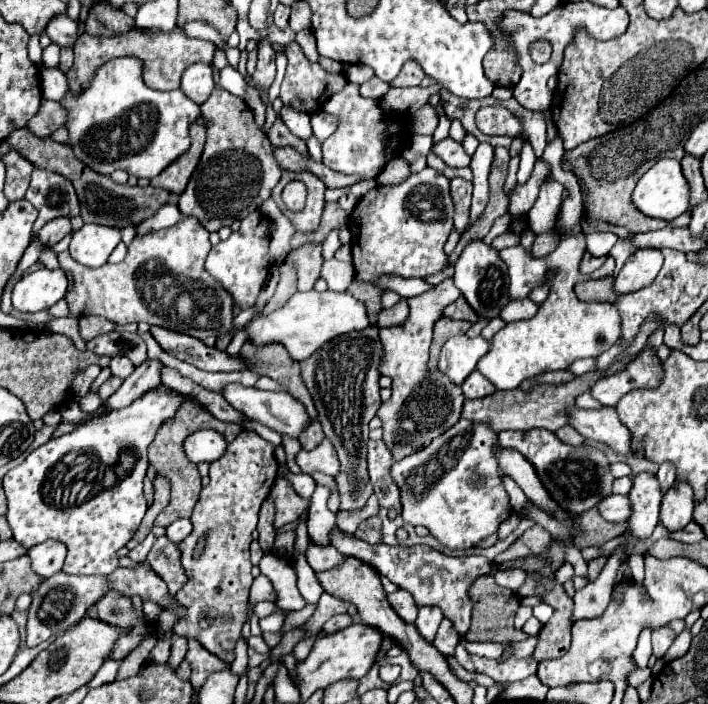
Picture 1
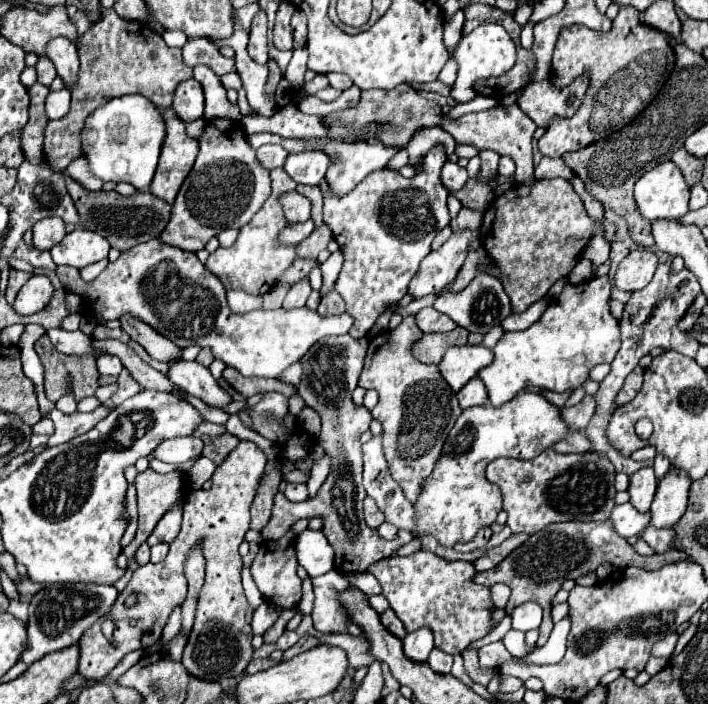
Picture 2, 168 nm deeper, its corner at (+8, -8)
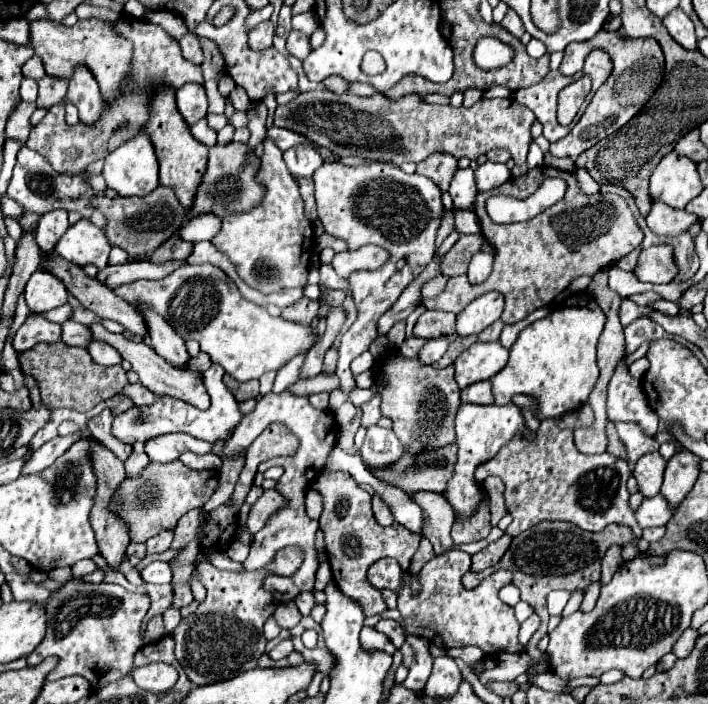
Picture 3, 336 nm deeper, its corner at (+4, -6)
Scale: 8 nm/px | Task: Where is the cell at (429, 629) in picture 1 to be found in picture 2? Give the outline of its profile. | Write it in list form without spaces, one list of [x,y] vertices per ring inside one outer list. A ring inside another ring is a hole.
[[[422,627],[410,635],[404,637],[402,641],[404,655],[414,661],[414,663],[426,663],[430,651],[434,649],[434,635],[428,631],[428,627]]]

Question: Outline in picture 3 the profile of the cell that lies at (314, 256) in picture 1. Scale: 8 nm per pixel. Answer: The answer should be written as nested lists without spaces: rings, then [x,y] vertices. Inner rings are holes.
[[[302,297],[300,301],[296,301],[294,305],[288,305],[282,309],[282,317],[284,319],[292,319],[292,321],[298,321],[298,323],[312,323],[312,319],[316,317],[320,309],[320,303],[316,299],[308,299],[308,297]]]

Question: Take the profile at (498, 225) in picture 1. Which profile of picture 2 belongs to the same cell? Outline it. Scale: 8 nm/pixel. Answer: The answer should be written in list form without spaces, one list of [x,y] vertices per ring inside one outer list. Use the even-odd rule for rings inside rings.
[[[406,317],[396,329],[370,339],[364,371],[358,379],[360,387],[376,389],[380,395],[378,405],[372,409],[372,417],[378,419],[384,427],[382,441],[386,461],[390,465],[392,477],[400,489],[404,489],[404,495],[412,505],[420,495],[422,483],[440,459],[452,425],[462,413],[456,393],[442,379],[438,367],[424,365],[412,357],[410,349],[420,337],[422,331],[416,327],[414,317]]]

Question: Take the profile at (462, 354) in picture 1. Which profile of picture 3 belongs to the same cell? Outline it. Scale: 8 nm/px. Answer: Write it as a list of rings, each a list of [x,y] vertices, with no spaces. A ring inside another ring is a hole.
[[[474,343],[466,351],[458,355],[454,361],[456,369],[456,383],[460,389],[490,379],[494,373],[498,373],[508,361],[508,349],[504,349],[500,343]]]

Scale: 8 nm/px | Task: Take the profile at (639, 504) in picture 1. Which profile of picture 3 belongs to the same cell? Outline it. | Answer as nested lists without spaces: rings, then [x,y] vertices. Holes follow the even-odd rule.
[[[658,453],[644,455],[634,467],[634,477],[638,481],[638,489],[644,497],[654,497],[660,493],[662,485],[662,475],[664,475],[664,459],[660,459]]]

